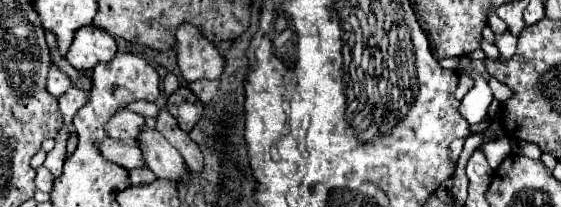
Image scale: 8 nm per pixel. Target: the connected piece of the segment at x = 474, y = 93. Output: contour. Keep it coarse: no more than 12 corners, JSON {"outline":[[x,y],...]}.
{"outline":[[462,58],[462,72],[476,84],[460,102],[460,114],[470,124],[488,118],[492,90],[486,78]]}

